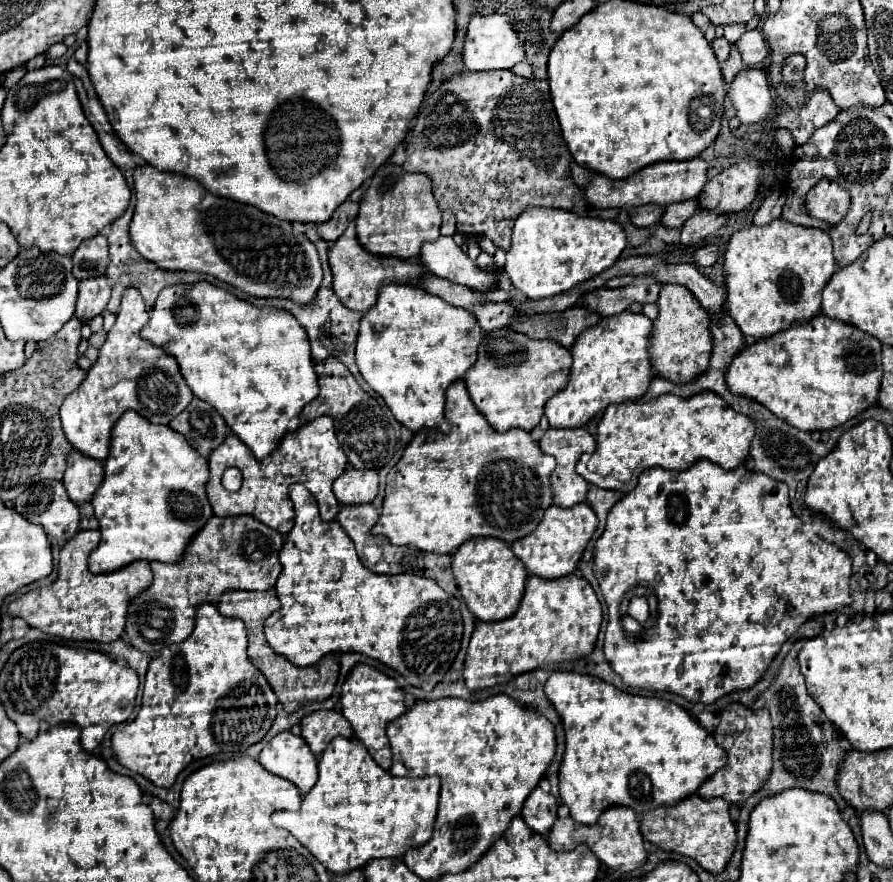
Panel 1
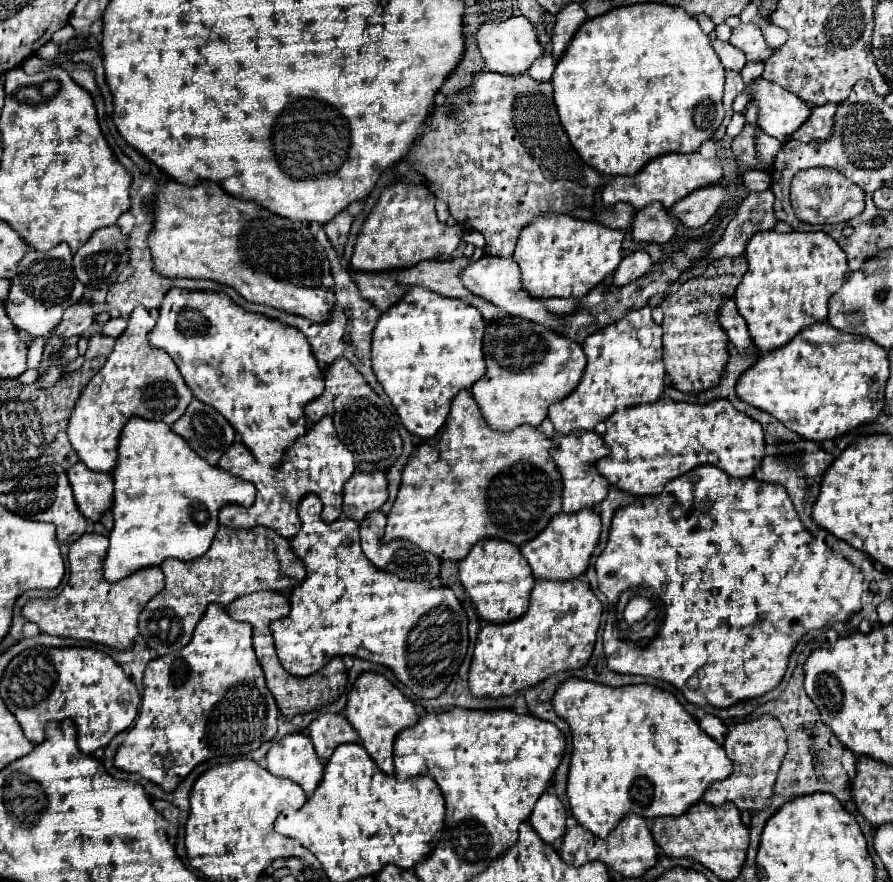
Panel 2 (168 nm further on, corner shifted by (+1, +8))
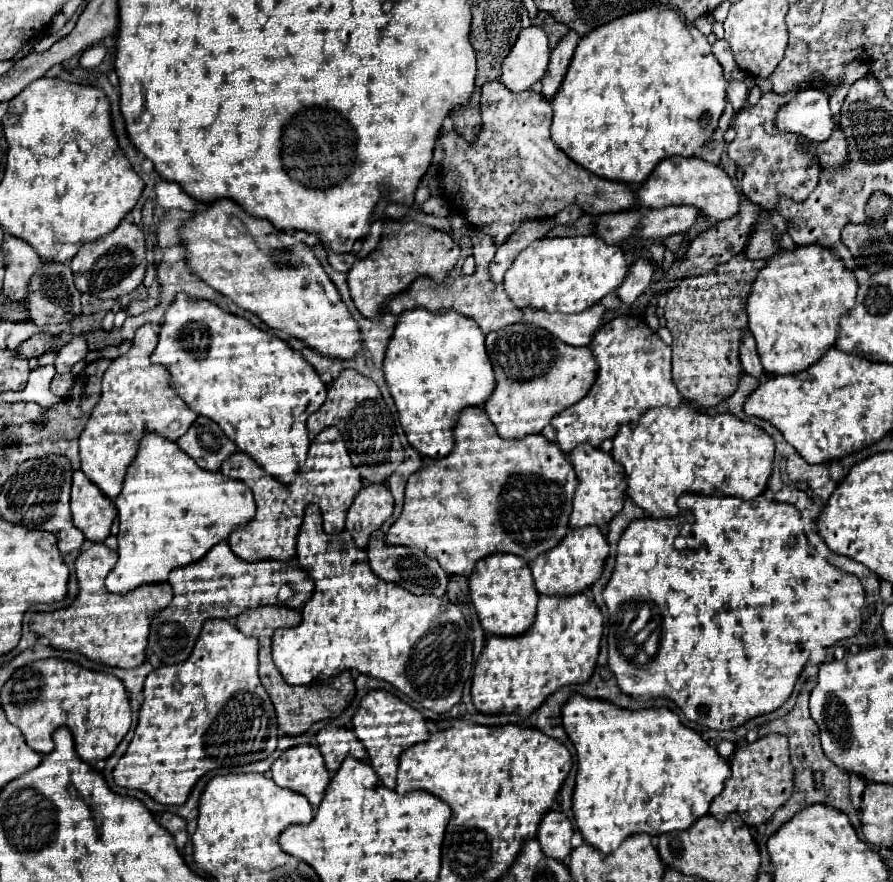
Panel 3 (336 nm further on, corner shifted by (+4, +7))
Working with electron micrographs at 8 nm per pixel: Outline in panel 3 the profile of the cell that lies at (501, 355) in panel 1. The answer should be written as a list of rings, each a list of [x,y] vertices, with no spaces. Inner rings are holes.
[[[516,323],[486,337],[486,351],[496,373],[496,391],[484,405],[490,421],[502,439],[522,439],[542,429],[562,409],[578,403],[594,385],[598,363],[588,347],[572,347],[562,343],[546,329]]]

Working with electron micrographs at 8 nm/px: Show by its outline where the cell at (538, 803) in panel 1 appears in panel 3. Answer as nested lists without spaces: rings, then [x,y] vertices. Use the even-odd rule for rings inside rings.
[[[556,811],[546,813],[538,829],[538,843],[544,855],[564,861],[572,851],[572,843],[570,843],[572,833],[574,827],[564,813],[556,813]]]

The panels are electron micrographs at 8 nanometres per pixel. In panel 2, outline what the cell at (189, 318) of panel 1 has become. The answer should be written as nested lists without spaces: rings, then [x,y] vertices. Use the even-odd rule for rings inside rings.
[[[171,288],[161,302],[157,324],[149,332],[149,344],[165,350],[175,360],[185,384],[193,390],[193,396],[211,404],[229,420],[259,464],[277,466],[281,462],[289,444],[307,432],[303,414],[305,404],[317,398],[325,388],[323,370],[317,366],[309,342],[305,342],[305,336],[299,330],[263,314],[243,310],[225,292]]]

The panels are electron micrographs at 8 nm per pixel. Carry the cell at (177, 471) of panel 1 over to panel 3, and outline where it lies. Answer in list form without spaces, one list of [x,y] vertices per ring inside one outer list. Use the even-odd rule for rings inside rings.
[[[148,433],[142,443],[134,463],[128,467],[122,493],[116,499],[116,509],[120,517],[118,533],[118,563],[106,577],[106,587],[110,593],[126,595],[142,585],[166,583],[170,571],[186,567],[206,555],[216,543],[228,541],[230,533],[238,527],[246,527],[256,515],[254,495],[246,483],[228,479],[222,473],[212,473],[200,469],[194,459],[190,459],[176,443],[168,443],[158,433]]]

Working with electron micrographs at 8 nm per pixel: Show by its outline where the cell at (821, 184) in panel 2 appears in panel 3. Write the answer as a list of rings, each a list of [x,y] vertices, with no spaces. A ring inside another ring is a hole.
[[[768,91],[756,105],[744,105],[730,123],[730,127],[736,129],[736,139],[728,145],[728,155],[744,169],[744,179],[740,181],[742,193],[766,211],[772,211],[772,203],[778,201],[778,197],[804,201],[818,185],[818,159],[798,147],[798,135],[774,129],[778,107],[790,103],[796,93],[798,91],[790,91],[790,95],[774,95],[774,91]]]

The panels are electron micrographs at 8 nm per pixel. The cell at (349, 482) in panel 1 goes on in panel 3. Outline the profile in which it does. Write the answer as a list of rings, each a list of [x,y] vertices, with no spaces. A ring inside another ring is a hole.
[[[366,485],[354,499],[348,517],[346,531],[352,535],[352,541],[360,547],[368,547],[368,539],[374,529],[390,519],[394,513],[394,497],[386,485]]]

